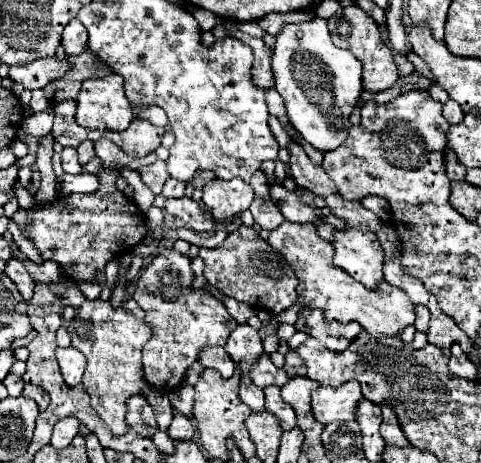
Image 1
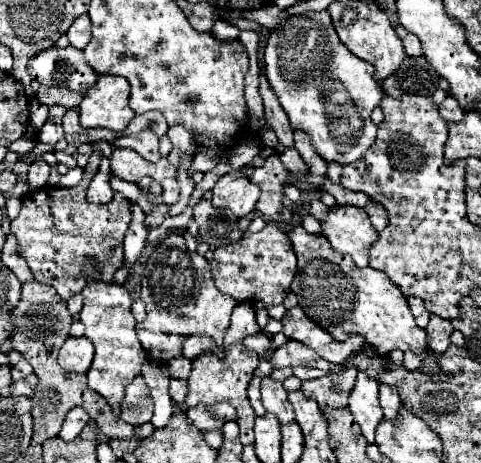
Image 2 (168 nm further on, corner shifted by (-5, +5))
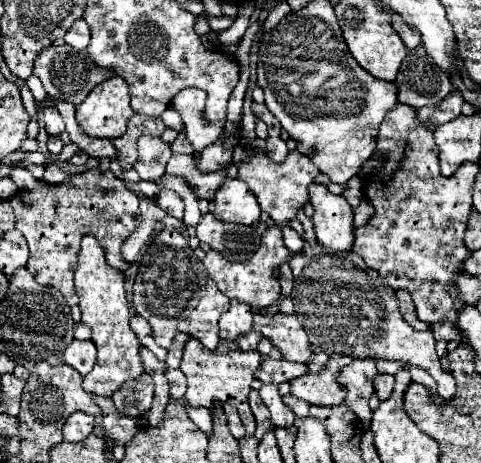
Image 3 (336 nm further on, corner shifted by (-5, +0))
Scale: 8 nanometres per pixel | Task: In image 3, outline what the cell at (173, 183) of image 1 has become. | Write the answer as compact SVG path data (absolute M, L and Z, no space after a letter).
M161 189L161 193L157 195L157 205L161 209L165 209L169 215L173 215L177 219L183 219L183 199L175 191Z

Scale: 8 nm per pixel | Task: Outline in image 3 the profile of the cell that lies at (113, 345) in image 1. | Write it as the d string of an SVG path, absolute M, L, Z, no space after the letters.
M85 235L83 241L81 241L79 267L75 271L75 291L77 291L79 307L81 307L81 313L83 313L81 323L85 323L93 331L91 341L97 347L97 363L95 363L93 371L83 377L83 389L91 391L93 395L99 395L99 397L111 397L115 391L119 391L119 387L127 379L137 379L143 373L143 365L141 365L141 357L139 357L141 345L139 345L137 335L129 327L131 315L129 315L129 303L127 303L127 297L125 297L125 289L123 289L123 273L107 265L103 247L93 239L93 235Z

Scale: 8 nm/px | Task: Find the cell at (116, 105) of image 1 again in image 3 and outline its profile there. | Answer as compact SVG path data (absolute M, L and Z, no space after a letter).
M111 77L107 81L103 81L101 85L97 85L83 103L77 105L77 121L81 125L81 129L91 135L91 137L101 137L101 139L115 139L121 137L125 133L127 121L131 119L131 115L135 115L135 111L129 105L129 87L121 77Z

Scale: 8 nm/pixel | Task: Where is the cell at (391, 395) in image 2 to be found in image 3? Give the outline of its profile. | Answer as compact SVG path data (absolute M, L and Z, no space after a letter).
M379 373L377 377L375 377L375 391L377 391L377 395L379 395L379 399L383 401L383 399L387 399L389 395L391 395L391 391L393 391L393 375L383 375L383 373Z

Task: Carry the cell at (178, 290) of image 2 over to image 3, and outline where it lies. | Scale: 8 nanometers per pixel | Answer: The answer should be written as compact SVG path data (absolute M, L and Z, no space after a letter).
M165 227L141 255L133 287L133 305L137 315L149 321L157 345L169 349L173 337L181 331L215 351L219 345L219 317L227 311L229 299L209 279L203 263L189 247L187 237L177 229Z

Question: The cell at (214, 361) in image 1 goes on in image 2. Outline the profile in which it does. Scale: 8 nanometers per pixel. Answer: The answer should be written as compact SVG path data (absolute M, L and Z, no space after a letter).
M189 336L183 340L183 348L181 348L181 354L189 360L197 358L199 352L203 350L213 350L213 340L205 338L205 336Z

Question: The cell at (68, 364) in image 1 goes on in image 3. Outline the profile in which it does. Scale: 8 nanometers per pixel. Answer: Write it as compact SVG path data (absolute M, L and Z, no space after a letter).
M87 339L87 341L73 341L67 349L65 349L65 353L63 353L63 363L67 363L67 365L71 365L73 369L77 369L81 375L87 375L91 369L93 369L93 365L95 365L95 345L93 345L93 341L91 339Z

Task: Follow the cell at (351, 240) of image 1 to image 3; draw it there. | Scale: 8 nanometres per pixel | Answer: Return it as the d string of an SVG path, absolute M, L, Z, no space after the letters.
M311 183L309 201L315 209L313 227L317 241L333 251L351 251L355 241L351 205L341 195L331 195L319 183Z

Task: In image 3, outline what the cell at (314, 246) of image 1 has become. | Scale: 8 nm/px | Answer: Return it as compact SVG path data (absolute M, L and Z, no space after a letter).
M305 243L299 253L291 257L293 269L293 301L295 301L295 315L299 317L301 325L305 327L311 345L323 349L329 357L349 355L357 359L391 359L403 361L409 365L417 365L425 369L437 381L437 393L445 399L455 395L455 379L439 365L439 355L435 351L435 339L431 331L415 331L399 313L399 301L391 287L381 283L373 283L373 271L357 257L353 251L331 251L319 243L309 245Z

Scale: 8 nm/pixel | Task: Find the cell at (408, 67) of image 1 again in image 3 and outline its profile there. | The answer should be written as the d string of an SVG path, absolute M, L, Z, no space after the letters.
M393 15L393 29L399 33L399 37L407 45L407 49L415 49L421 45L421 35L415 29L411 29L399 15Z

